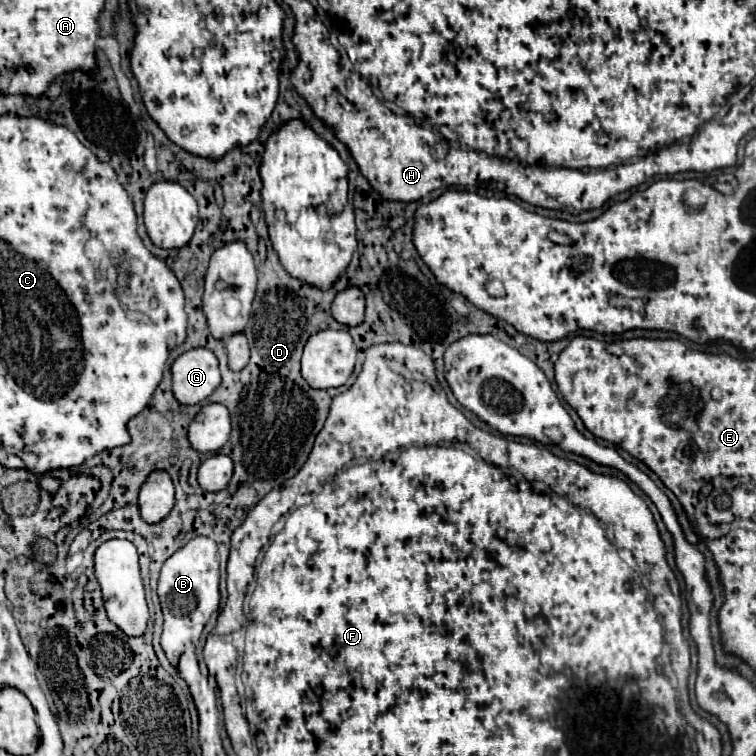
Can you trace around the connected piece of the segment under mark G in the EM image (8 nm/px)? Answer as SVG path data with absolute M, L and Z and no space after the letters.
M192 348L180 354L172 364L172 392L184 404L200 404L220 384L218 358L206 348Z

